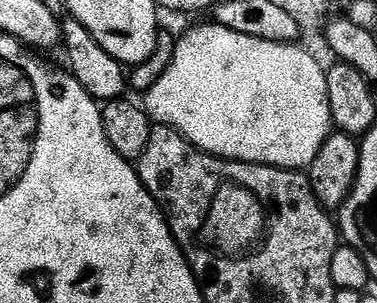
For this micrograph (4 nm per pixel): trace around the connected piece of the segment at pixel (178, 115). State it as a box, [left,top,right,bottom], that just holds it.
[142,22,334,170]

